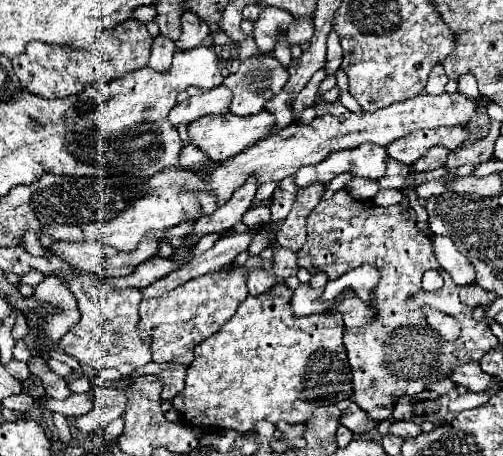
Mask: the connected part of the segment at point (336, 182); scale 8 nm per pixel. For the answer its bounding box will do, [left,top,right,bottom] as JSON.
[322,173,354,200]

